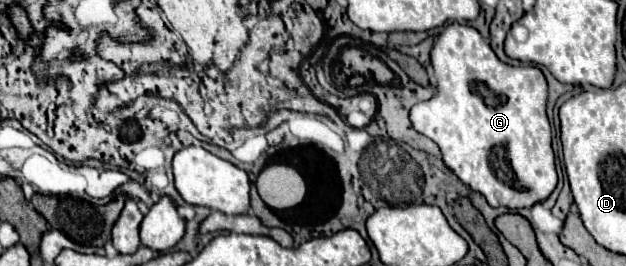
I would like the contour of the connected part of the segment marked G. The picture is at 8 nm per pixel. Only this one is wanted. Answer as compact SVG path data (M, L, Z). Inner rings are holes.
M450 23L448 27L444 27L444 31L438 35L434 49L432 49L432 67L434 67L434 77L436 77L436 95L430 101L422 101L416 103L410 111L410 121L414 125L414 129L426 137L430 137L442 151L442 159L444 163L460 177L460 181L464 181L468 187L472 187L474 191L482 193L488 203L492 207L508 207L510 211L522 209L522 207L532 207L538 201L544 201L556 187L558 175L554 169L554 151L552 151L552 131L550 131L550 123L546 117L546 99L548 99L548 87L546 87L546 79L542 75L542 71L536 65L508 65L502 63L496 53L492 51L492 47L482 39L482 35L470 27L470 25L460 25L460 23Z

